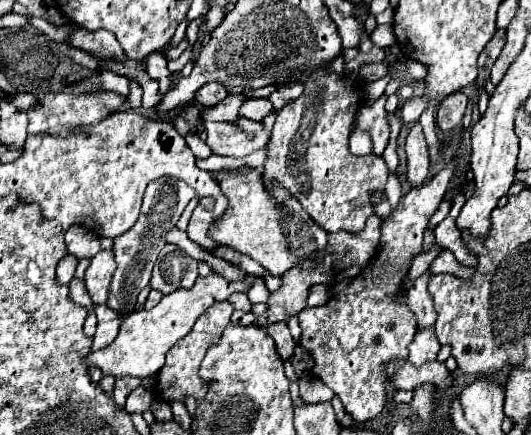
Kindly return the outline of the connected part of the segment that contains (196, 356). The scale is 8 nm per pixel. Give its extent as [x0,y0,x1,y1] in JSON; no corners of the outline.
[153,301,233,401]

